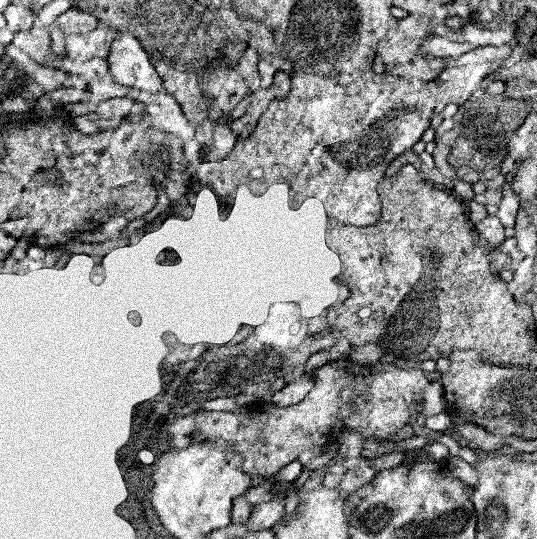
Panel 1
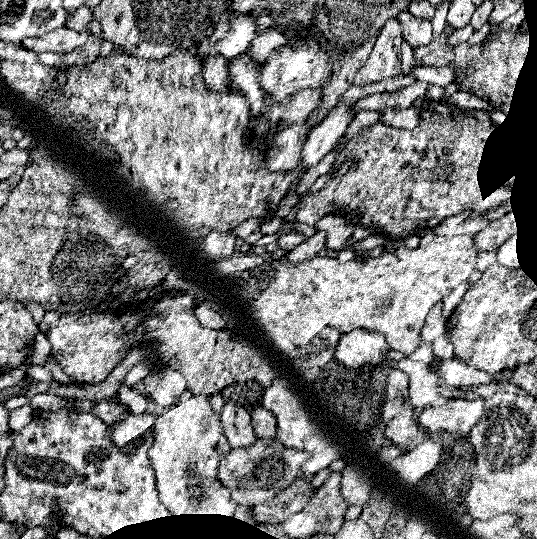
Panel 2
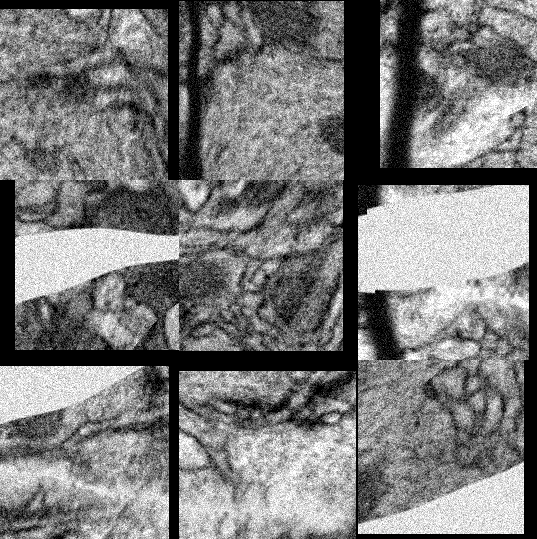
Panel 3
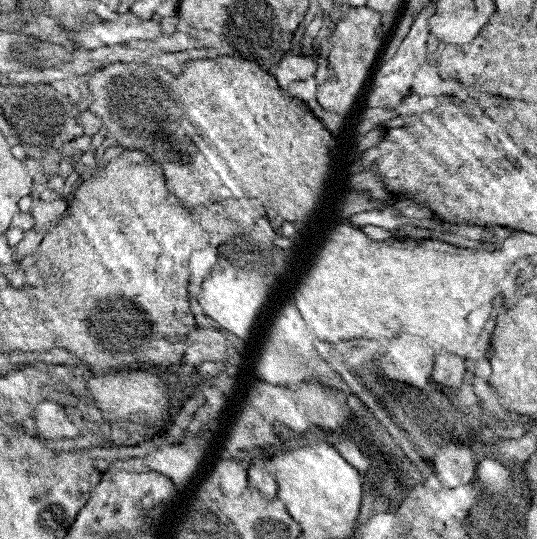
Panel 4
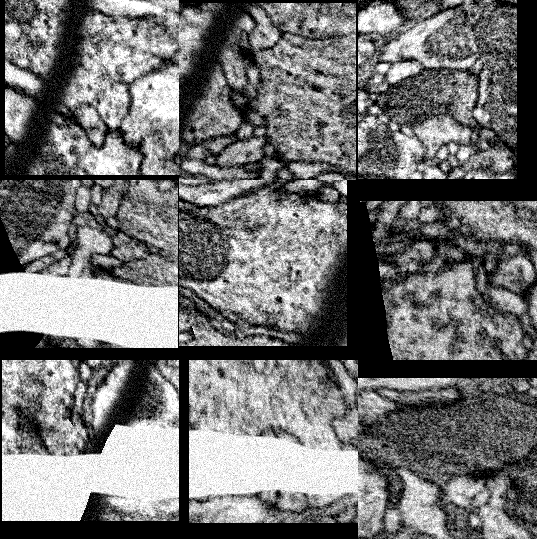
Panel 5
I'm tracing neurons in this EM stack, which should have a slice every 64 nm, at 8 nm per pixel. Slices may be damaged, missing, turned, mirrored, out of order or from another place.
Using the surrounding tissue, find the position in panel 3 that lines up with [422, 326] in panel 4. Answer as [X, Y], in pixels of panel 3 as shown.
[310, 496]

